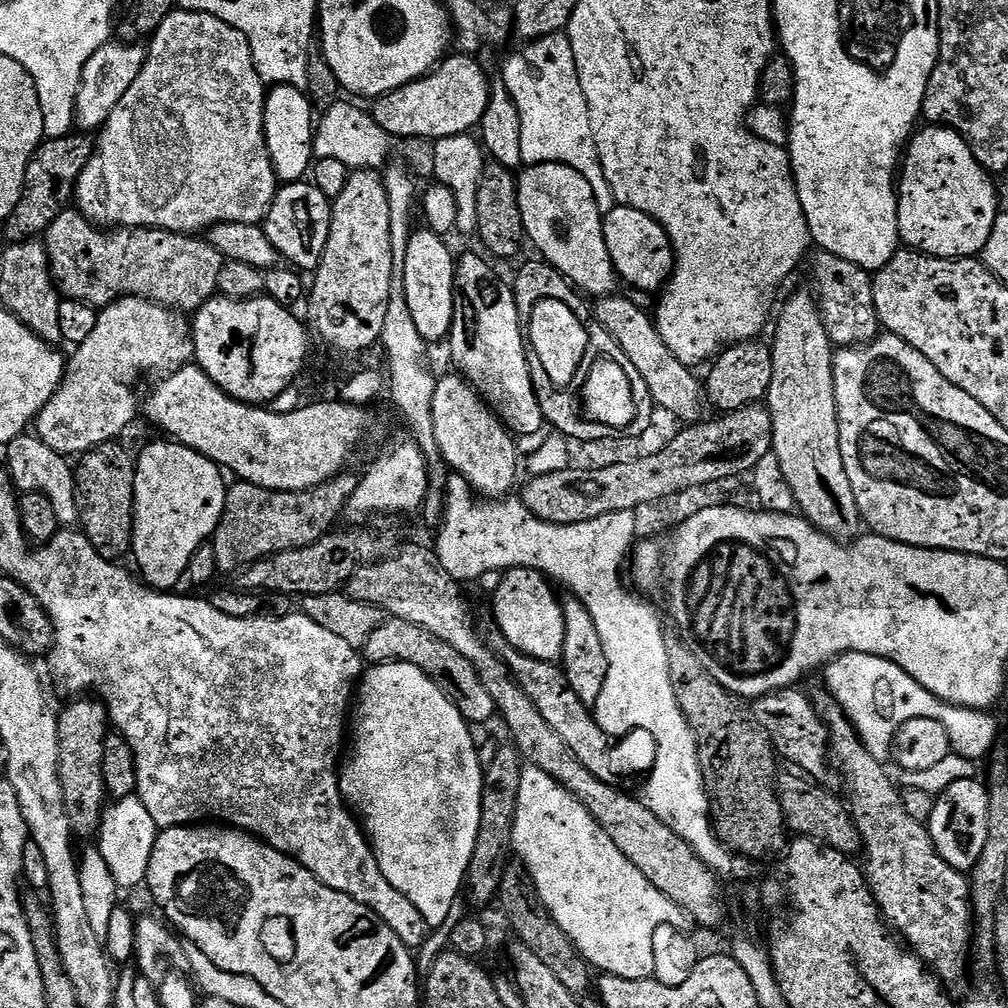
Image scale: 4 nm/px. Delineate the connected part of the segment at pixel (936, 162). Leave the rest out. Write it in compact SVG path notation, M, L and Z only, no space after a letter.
M943 126L922 128L909 139L902 156L902 171L898 176L896 205L900 239L909 249L943 260L979 257L990 238L990 230L994 230L998 215L993 177L974 158L970 146L959 132Z

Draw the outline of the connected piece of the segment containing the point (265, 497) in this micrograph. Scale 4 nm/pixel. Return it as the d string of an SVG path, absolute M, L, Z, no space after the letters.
M341 474L310 490L275 492L262 486L236 482L226 494L224 513L210 543L221 573L239 573L254 562L277 552L289 552L317 544L337 527L336 519L345 515L348 500L358 490L359 479Z

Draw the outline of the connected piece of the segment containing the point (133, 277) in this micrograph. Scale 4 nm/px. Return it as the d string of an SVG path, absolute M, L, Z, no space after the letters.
M69 206L54 218L54 222L44 233L42 241L48 251L49 270L57 292L65 300L77 300L95 310L113 304L123 296L137 296L164 308L194 314L207 300L219 293L218 278L226 263L224 255L207 239L196 234L167 232L161 228L113 227L105 231L91 220L87 220L75 207Z

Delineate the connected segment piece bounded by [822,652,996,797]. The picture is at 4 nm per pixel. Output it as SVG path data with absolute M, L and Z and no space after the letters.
M847 652L827 665L822 675L828 683L827 691L839 702L840 709L860 735L866 750L870 750L870 754L874 754L878 761L889 759L896 732L906 722L914 718L934 718L936 722L942 722L942 726L946 726L953 753L942 758L933 769L904 772L901 780L898 780L903 789L923 790L937 797L954 782L975 779L978 773L969 760L982 759L996 740L996 720L992 714L979 708L963 708L939 700L934 694L930 694L930 690L918 686L918 682L914 682L914 678L906 674L906 670L902 670L894 662L883 660L881 656Z

